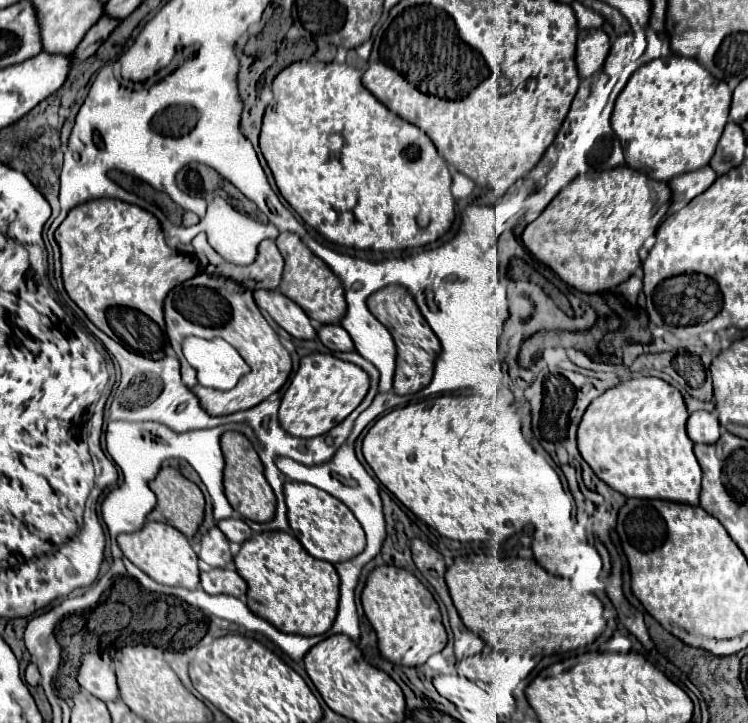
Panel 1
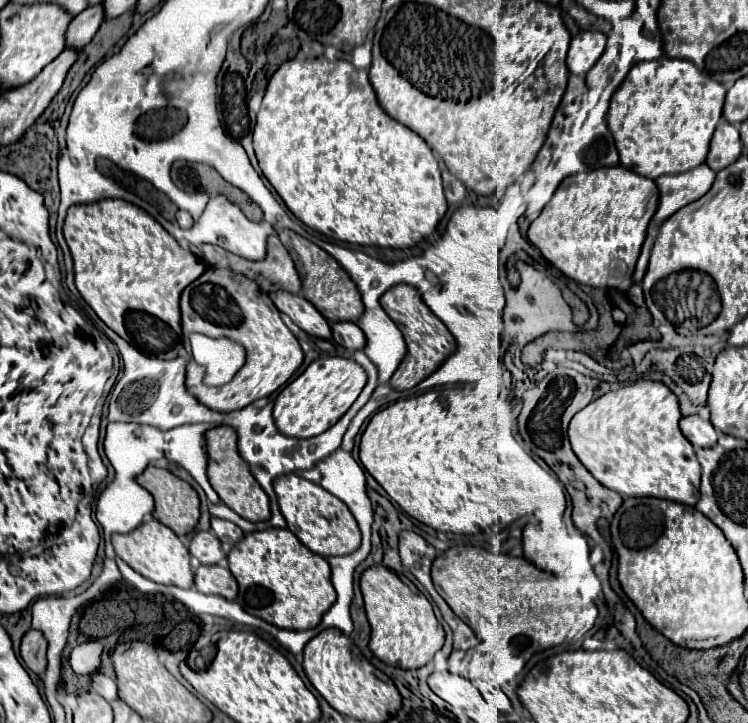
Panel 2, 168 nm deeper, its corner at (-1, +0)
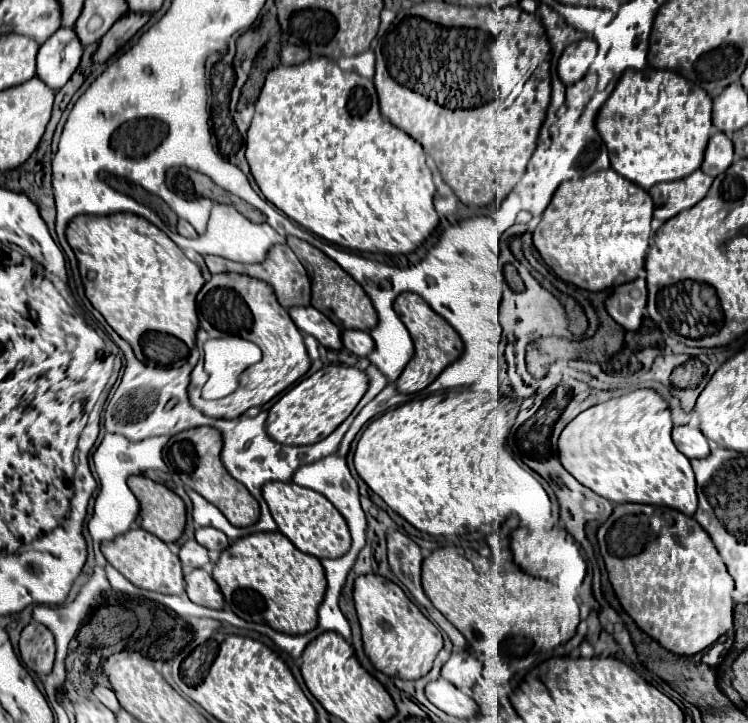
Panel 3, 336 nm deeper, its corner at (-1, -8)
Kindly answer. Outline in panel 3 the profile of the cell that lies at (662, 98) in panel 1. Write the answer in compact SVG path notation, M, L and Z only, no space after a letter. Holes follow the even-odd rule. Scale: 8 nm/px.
M647 66L643 70L627 70L621 76L617 88L599 110L595 126L607 144L611 168L623 178L629 178L637 186L649 190L653 184L681 180L701 168L713 126L711 108L713 100L701 86L693 86L693 82L673 70L657 70Z

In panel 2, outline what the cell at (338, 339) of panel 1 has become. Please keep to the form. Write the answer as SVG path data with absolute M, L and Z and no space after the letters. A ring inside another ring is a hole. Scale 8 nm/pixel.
M333 322L333 342L349 348L349 350L361 350L365 346L365 334L355 322Z

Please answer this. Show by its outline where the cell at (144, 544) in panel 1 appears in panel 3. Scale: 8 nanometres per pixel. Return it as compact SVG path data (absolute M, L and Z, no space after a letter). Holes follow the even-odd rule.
M135 526L133 530L129 530L129 534L123 534L121 538L115 538L111 542L103 542L101 552L107 558L107 562L111 566L115 566L135 586L139 586L143 590L177 594L177 596L185 594L185 580L183 580L179 556L173 554L163 540L159 540L151 532L143 530L141 526Z

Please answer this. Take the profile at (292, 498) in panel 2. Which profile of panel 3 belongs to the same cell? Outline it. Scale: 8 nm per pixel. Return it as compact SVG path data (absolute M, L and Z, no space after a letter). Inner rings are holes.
M267 482L263 486L263 498L279 526L301 552L315 558L341 558L351 548L351 532L341 512L319 492L297 486L295 482Z

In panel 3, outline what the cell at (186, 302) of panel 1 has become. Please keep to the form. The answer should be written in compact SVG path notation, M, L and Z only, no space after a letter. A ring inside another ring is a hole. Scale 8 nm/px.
M215 274L209 282L203 284L203 288L197 294L197 314L199 314L199 328L205 330L211 338L217 336L217 330L221 334L231 334L231 336L241 336L249 342L255 342L263 358L261 362L253 364L243 376L241 376L241 386L221 398L221 400L203 400L199 398L201 384L207 380L204 372L204 359L201 357L191 373L189 382L189 400L191 404L205 412L207 416L215 418L237 418L251 406L263 406L283 390L287 390L291 384L295 384L299 378L305 376L305 372L311 366L311 358L305 350L303 336L299 328L293 324L289 318L287 310L279 306L273 288L257 278L243 276L243 274Z

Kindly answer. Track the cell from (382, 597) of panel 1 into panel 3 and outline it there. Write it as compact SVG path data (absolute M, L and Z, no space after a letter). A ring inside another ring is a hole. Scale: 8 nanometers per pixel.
M379 574L359 576L355 580L353 598L361 622L363 648L377 670L395 678L417 680L433 668L433 662L443 648L443 636L395 582Z

